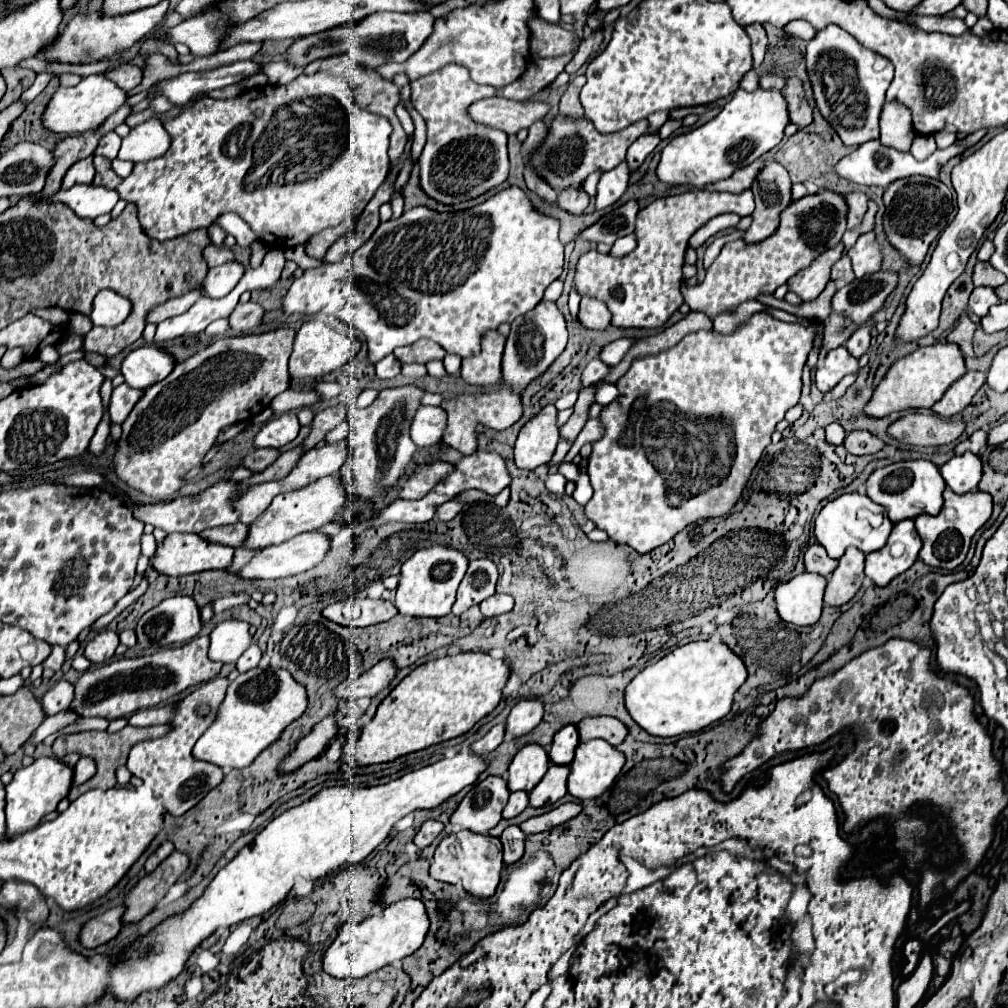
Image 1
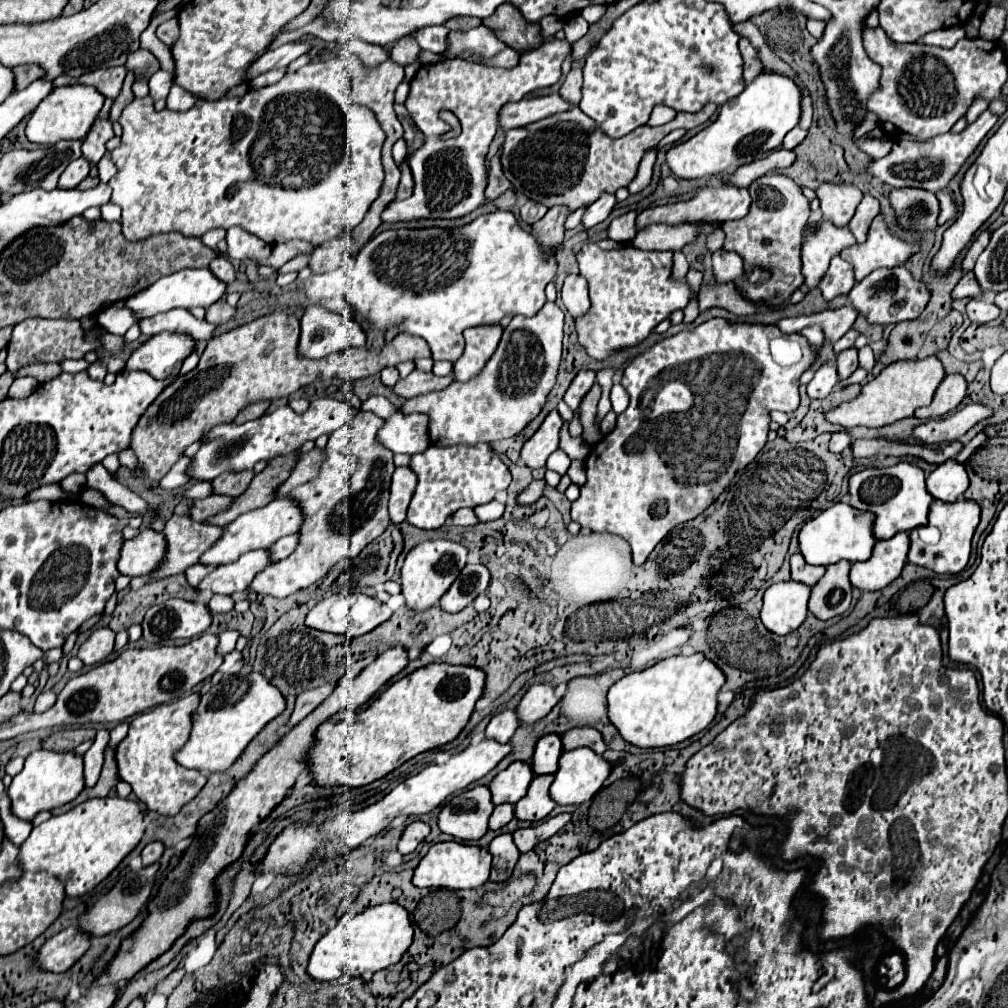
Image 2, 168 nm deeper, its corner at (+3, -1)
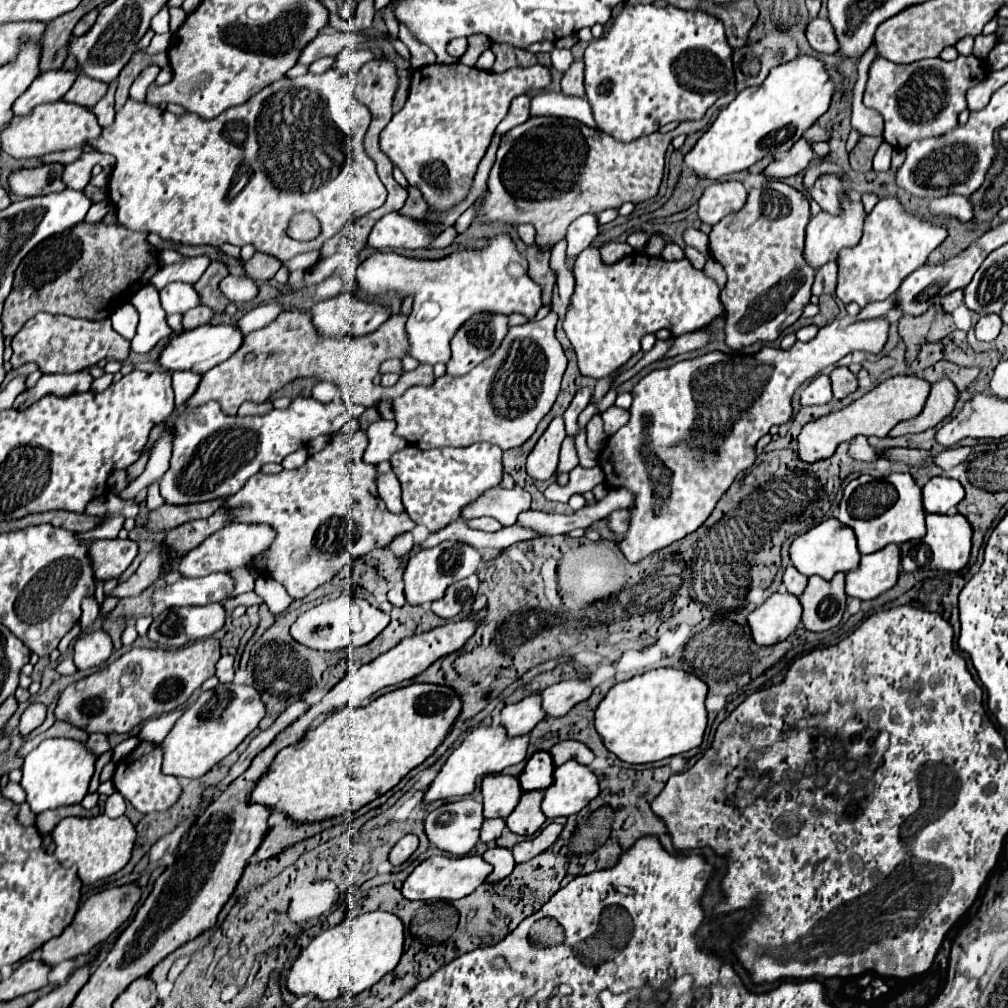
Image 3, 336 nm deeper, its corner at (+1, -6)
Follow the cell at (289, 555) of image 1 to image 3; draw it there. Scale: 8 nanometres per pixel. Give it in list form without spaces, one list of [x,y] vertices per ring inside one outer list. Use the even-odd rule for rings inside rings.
[[[215,572],[203,578],[185,578],[177,584],[155,590],[153,602],[165,606],[205,606],[211,602],[225,600],[235,588],[231,572]]]

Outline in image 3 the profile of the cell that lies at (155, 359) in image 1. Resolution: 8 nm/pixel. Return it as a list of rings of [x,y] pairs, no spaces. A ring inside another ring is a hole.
[[[207,324],[207,326],[185,330],[185,332],[173,336],[169,340],[169,344],[159,352],[157,362],[171,372],[191,370],[191,372],[197,372],[197,374],[205,374],[213,366],[227,360],[241,346],[241,342],[243,342],[243,336],[239,334],[239,330],[235,330],[235,326],[231,326],[231,324],[217,324],[217,326]]]

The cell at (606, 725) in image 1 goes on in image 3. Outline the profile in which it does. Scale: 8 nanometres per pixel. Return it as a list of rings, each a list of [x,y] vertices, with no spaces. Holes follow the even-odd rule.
[[[563,740],[563,742],[555,744],[549,752],[553,756],[555,766],[561,766],[567,760],[577,760],[579,764],[591,764],[595,760],[593,750],[577,740]]]

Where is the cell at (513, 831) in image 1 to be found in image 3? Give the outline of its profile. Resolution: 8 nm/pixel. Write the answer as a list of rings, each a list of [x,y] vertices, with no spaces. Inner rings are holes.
[[[489,848],[483,858],[493,866],[493,872],[487,876],[487,882],[499,882],[503,878],[507,878],[513,868],[515,868],[515,860],[513,860],[513,854],[509,848]]]

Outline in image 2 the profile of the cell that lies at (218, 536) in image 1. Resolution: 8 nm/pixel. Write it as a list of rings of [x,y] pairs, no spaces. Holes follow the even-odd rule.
[[[173,513],[163,529],[165,557],[159,569],[147,575],[147,583],[183,573],[187,567],[195,565],[201,553],[207,551],[221,537],[221,533],[221,527],[195,523],[187,515]]]

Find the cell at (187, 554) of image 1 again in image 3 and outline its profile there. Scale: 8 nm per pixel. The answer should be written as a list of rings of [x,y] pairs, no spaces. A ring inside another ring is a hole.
[[[93,540],[91,560],[95,562],[95,578],[109,580],[119,578],[139,554],[139,544],[135,540]]]

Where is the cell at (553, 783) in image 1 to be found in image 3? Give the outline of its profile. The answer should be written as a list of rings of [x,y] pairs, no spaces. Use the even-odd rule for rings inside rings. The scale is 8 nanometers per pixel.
[[[539,790],[523,792],[521,802],[507,816],[507,828],[523,836],[533,836],[537,830],[541,830],[543,822],[547,820],[545,814],[541,812],[541,802],[543,802],[543,792]]]

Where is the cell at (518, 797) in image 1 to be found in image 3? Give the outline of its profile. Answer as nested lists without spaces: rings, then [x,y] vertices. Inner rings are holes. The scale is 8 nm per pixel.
[[[491,818],[491,820],[485,820],[483,822],[483,828],[481,828],[481,842],[493,842],[497,840],[503,830],[505,830],[505,820],[503,818]]]

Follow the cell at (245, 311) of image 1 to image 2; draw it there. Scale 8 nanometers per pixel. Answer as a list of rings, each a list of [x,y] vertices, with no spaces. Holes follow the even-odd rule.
[[[215,301],[205,309],[205,321],[207,323],[225,323],[233,317],[235,309],[229,307],[225,301]]]

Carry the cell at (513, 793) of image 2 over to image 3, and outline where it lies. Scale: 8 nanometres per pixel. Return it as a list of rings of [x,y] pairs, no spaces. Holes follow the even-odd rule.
[[[491,774],[483,778],[481,794],[485,818],[507,818],[519,804],[523,790],[519,786],[519,778],[507,774]]]

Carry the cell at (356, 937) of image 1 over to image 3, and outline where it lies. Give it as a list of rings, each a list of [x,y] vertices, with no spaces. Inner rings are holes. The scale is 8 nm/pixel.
[[[375,910],[345,918],[341,924],[315,936],[299,954],[287,976],[287,988],[297,996],[313,994],[321,1000],[333,1000],[341,994],[355,996],[395,970],[403,956],[403,942],[403,922],[391,912]]]

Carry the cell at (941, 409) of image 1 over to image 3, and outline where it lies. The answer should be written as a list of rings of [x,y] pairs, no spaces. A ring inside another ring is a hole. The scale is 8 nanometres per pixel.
[[[939,380],[931,386],[931,394],[927,398],[927,404],[923,412],[911,420],[899,422],[893,430],[891,436],[903,436],[903,434],[915,434],[915,432],[925,432],[927,428],[935,428],[943,418],[947,418],[955,404],[959,400],[959,390],[951,380]]]

